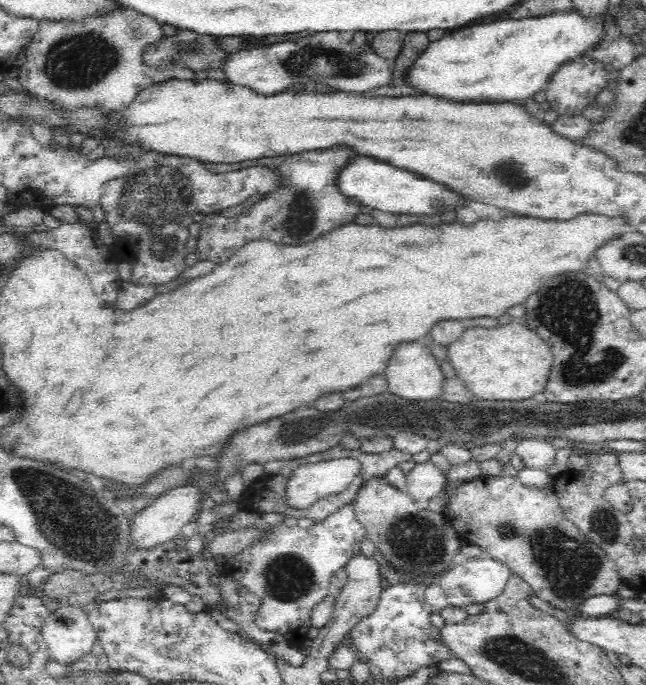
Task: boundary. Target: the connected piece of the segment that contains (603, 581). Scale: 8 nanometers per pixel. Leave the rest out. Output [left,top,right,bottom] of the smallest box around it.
[444,474,621,612]

